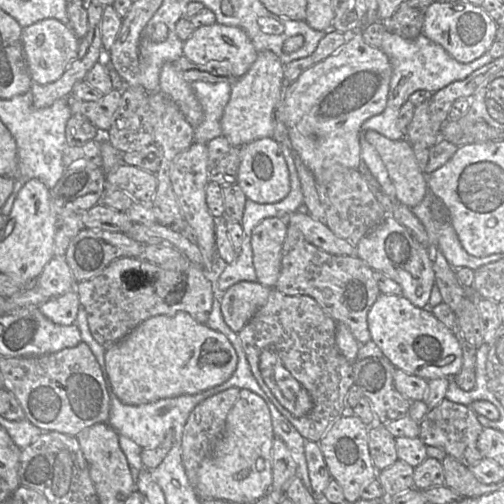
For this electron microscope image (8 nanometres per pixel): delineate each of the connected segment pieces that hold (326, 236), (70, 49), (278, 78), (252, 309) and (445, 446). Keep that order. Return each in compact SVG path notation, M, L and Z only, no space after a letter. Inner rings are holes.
M305 208L288 215L284 219L288 226L295 226L307 242L332 255L356 257L356 245L337 237L325 223L314 220Z
M44 19L22 28L22 46L33 83L49 84L58 80L77 57L79 39L71 28L56 19Z
M270 50L259 52L247 73L242 77L236 77L221 118L222 134L231 148L239 148L255 140L273 137L275 111L282 100L285 86L284 64Z
M242 281L229 287L220 297L220 307L227 326L238 333L255 313L267 303L271 288L258 282Z
M444 399L436 407L429 410L418 425L420 429L418 438L426 446L440 448L464 466L474 466L483 459L478 449L478 437L484 427L478 421L477 413L471 408L471 405L466 406Z

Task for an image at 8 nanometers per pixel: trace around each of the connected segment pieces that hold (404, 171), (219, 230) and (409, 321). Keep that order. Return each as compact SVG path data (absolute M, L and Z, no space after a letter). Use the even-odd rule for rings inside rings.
M369 130L365 139L381 157L395 187L395 200L409 208L417 206L428 191L427 177L419 169L412 145L406 140L391 140Z
M228 217L215 218L215 242L218 256L227 264L240 254L244 232L239 222Z
M381 293L368 312L371 339L395 368L429 379L452 378L463 365L463 351L454 335L428 308L418 308L406 297Z

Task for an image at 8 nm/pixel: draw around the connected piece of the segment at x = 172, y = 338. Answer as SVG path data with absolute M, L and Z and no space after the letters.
M186 312L174 316L158 315L143 321L126 337L106 349L104 358L113 391L121 402L128 405L199 394L226 382L238 364L237 353L228 338L206 324L197 322Z

